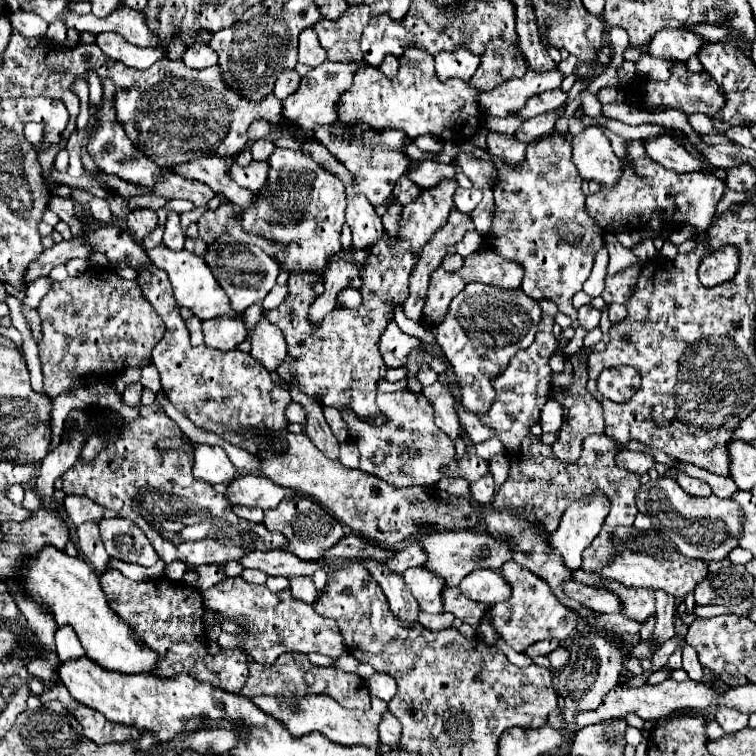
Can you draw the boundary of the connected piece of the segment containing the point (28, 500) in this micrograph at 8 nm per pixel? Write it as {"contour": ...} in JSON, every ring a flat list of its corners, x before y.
{"contour":[[27,487,27,491,25,491,25,499,23,499,21,505,27,507,29,511,37,511,42,507,41,500,37,499,37,495,35,495,35,491,33,491,31,487]]}

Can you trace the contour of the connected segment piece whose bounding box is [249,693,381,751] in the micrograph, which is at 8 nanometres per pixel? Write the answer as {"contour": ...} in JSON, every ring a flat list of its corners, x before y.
{"contour":[[257,695,257,697,249,697,253,705,257,705,263,713,275,717,277,721,281,721,289,733,293,737,301,737,307,735,311,731,319,731,321,735,325,735,329,741,339,743,339,745,365,745,369,749,377,749,379,743,379,735,377,735,377,725,381,721,381,715,369,711,351,711,341,707,333,697,329,695,307,695,303,699,299,699,297,703,287,703,287,699,283,697,271,697,271,695]]}

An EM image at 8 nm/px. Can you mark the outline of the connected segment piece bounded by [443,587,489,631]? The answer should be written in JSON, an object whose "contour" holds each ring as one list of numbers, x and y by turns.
{"contour":[[447,587,443,591,443,607,445,607,445,611,453,613,463,623,471,625,475,631,479,631,479,625,489,609,485,603,475,603,471,599,467,599,459,591,459,587]]}

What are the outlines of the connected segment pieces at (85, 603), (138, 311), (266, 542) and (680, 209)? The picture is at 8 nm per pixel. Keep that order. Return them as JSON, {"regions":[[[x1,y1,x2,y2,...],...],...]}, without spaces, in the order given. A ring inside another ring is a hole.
{"regions":[[[43,547,39,557,29,559,23,569,21,587,49,609,57,625,71,625,85,649,85,655,91,655,95,663,105,669,121,673,153,673,157,665,157,655,137,639,135,631,109,607,105,593,99,585,99,575,95,569,77,557,69,557,55,547]],[[87,269,75,279,55,283,39,303,43,339,39,355,43,363,45,393,53,399,73,389,77,379,89,373,121,373,129,367,147,365,153,347,165,327,151,303,143,299,135,281,121,279,111,269]],[[139,403,135,409,139,409,139,419,135,421,107,415,111,413,109,409,89,409,93,421,91,437,99,435,105,441,105,447,93,461,85,465,75,463,75,467,65,471,61,479,67,495,83,495,105,509,117,511,121,517,143,529,165,563,179,559,187,563,189,569,209,563,237,561,251,551,271,551,287,543,283,535,267,531,263,523,239,519,223,493,217,493,211,483,193,477,193,445,171,451,157,449,159,441,183,435,177,423,171,421,157,403],[187,525,193,525,193,533,181,533]],[[631,141,627,145,627,155,631,155,631,167,623,165,619,183,615,183,615,187,601,187,587,197,585,205,595,223,607,233,633,233,647,227,655,211,661,211,663,229,675,231,681,227,693,227,693,241,707,247,707,231,713,223,715,207,723,197,723,181,711,173,675,173,661,169,661,165,647,155,643,141]]]}

